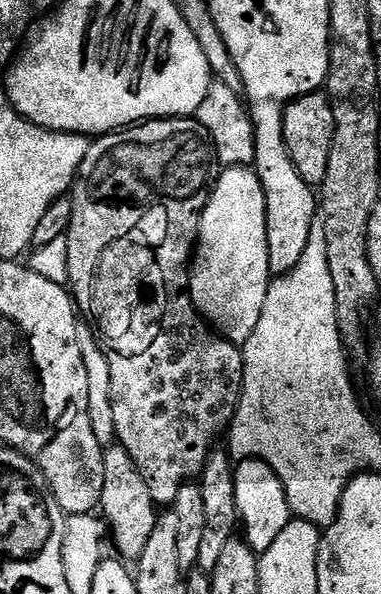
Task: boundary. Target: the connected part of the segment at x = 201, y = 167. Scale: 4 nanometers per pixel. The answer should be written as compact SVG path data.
M180 117L178 119L149 119L138 125L132 125L126 129L120 129L117 131L112 131L108 134L98 136L92 142L89 153L85 153L85 161L81 161L79 166L79 174L75 176L75 182L69 192L69 198L71 204L73 205L73 221L69 225L67 230L66 238L68 241L68 277L69 277L69 291L73 296L73 302L80 312L83 311L88 320L93 324L94 330L97 332L97 338L99 341L99 346L103 348L103 351L107 355L107 360L109 361L109 377L113 377L113 425L115 426L115 437L118 443L118 446L124 447L129 453L129 457L133 457L133 465L141 473L141 477L145 477L145 485L149 485L149 493L153 497L153 501L157 505L171 505L174 504L175 498L181 489L192 481L198 480L200 477L199 474L203 471L203 479L199 483L199 488L201 489L201 497L205 497L205 533L201 540L201 550L197 553L197 561L199 562L198 570L205 571L210 573L213 569L217 569L217 561L221 557L221 553L225 549L225 545L229 545L229 541L236 536L237 528L240 526L241 520L239 517L239 510L237 509L237 493L235 492L235 473L233 470L233 460L226 450L215 451L211 455L211 446L215 443L215 438L219 434L226 432L232 421L235 419L235 411L239 408L239 398L243 392L243 352L238 346L234 343L230 343L228 339L223 338L222 335L216 333L209 326L206 319L202 318L198 311L195 310L193 301L191 300L191 272L189 270L193 262L193 252L197 247L197 240L199 237L199 218L203 215L203 210L205 205L209 201L211 196L212 186L217 178L217 160L215 157L215 146L211 143L211 138L209 133L204 129L198 121L198 118L195 117Z

